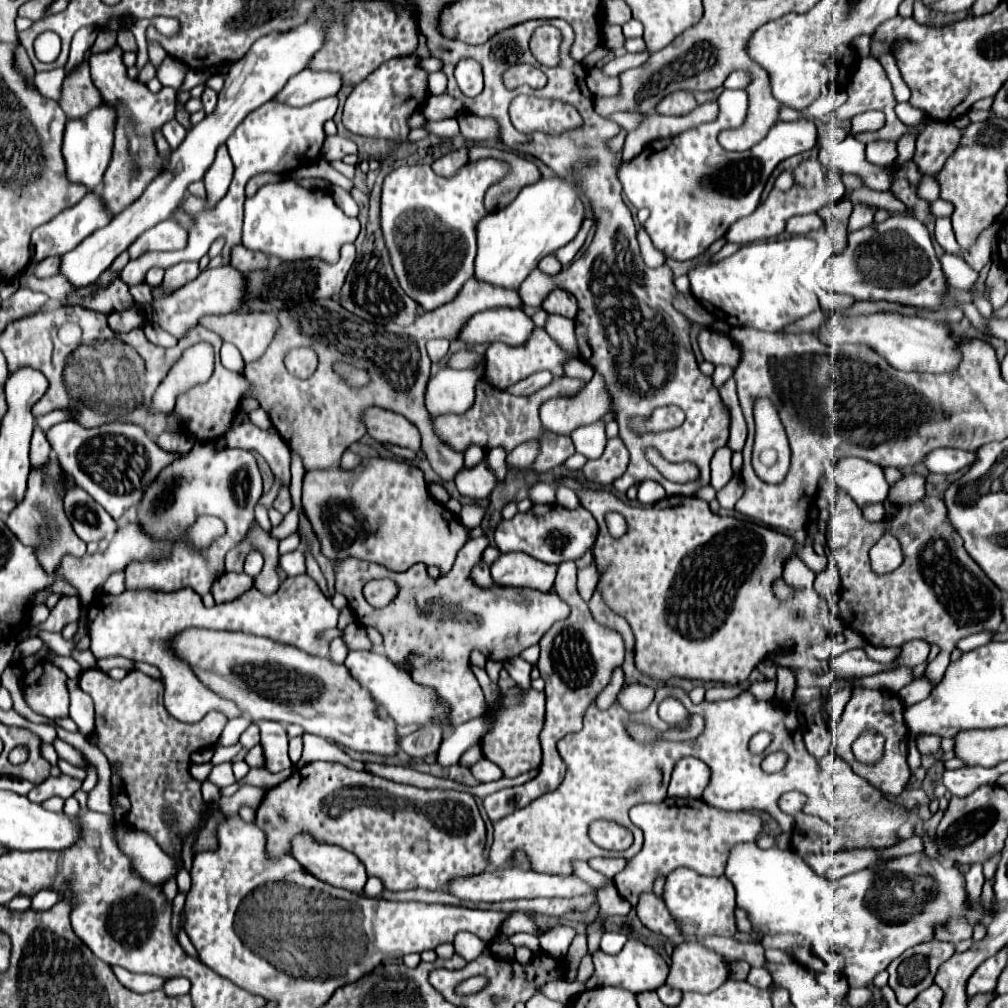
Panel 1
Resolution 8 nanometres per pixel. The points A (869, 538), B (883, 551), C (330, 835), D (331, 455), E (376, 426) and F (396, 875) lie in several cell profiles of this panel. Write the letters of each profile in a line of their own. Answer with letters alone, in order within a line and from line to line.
A
B
C F
D
E

